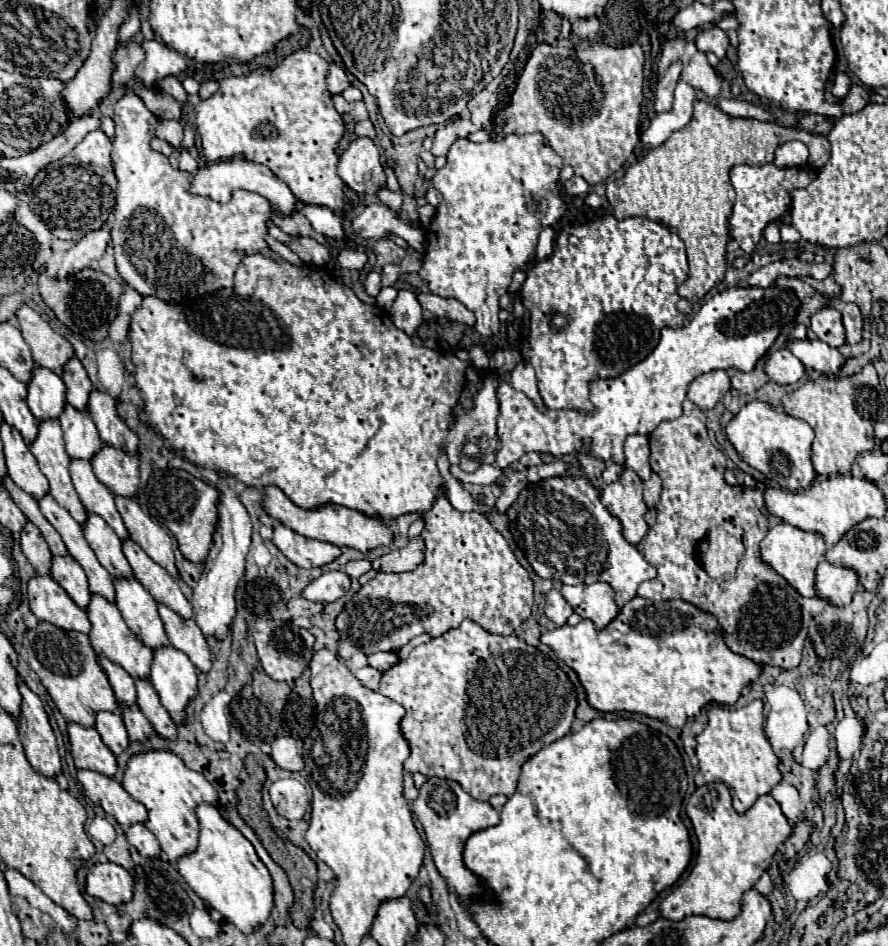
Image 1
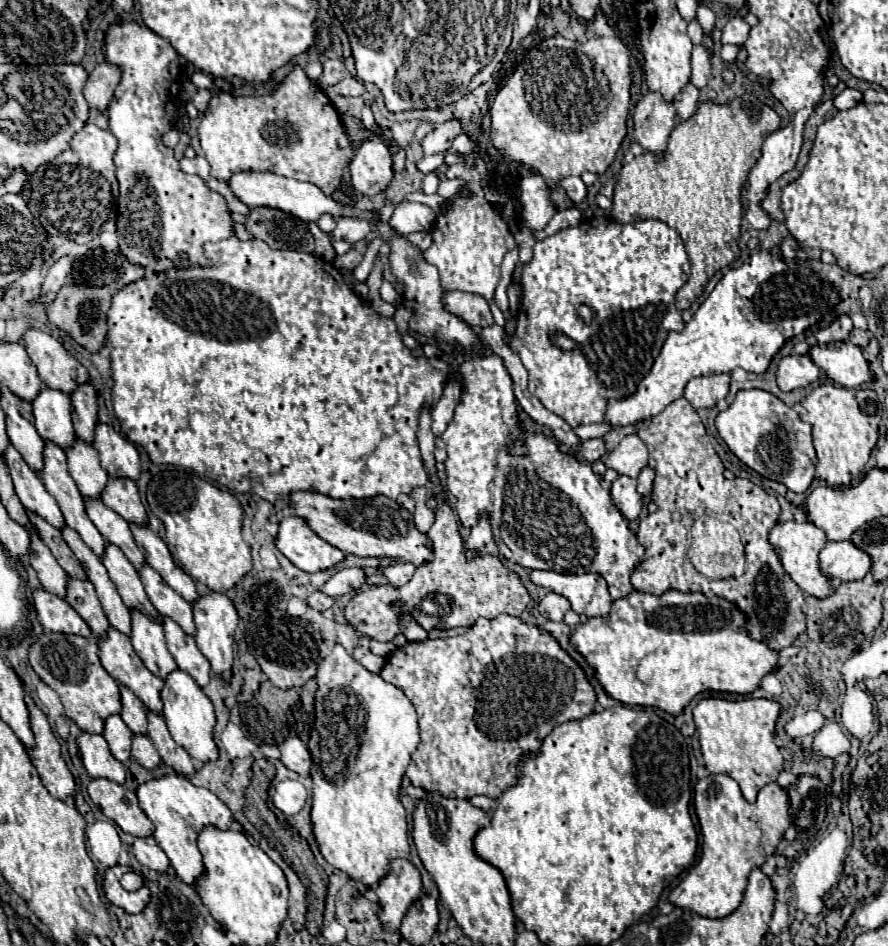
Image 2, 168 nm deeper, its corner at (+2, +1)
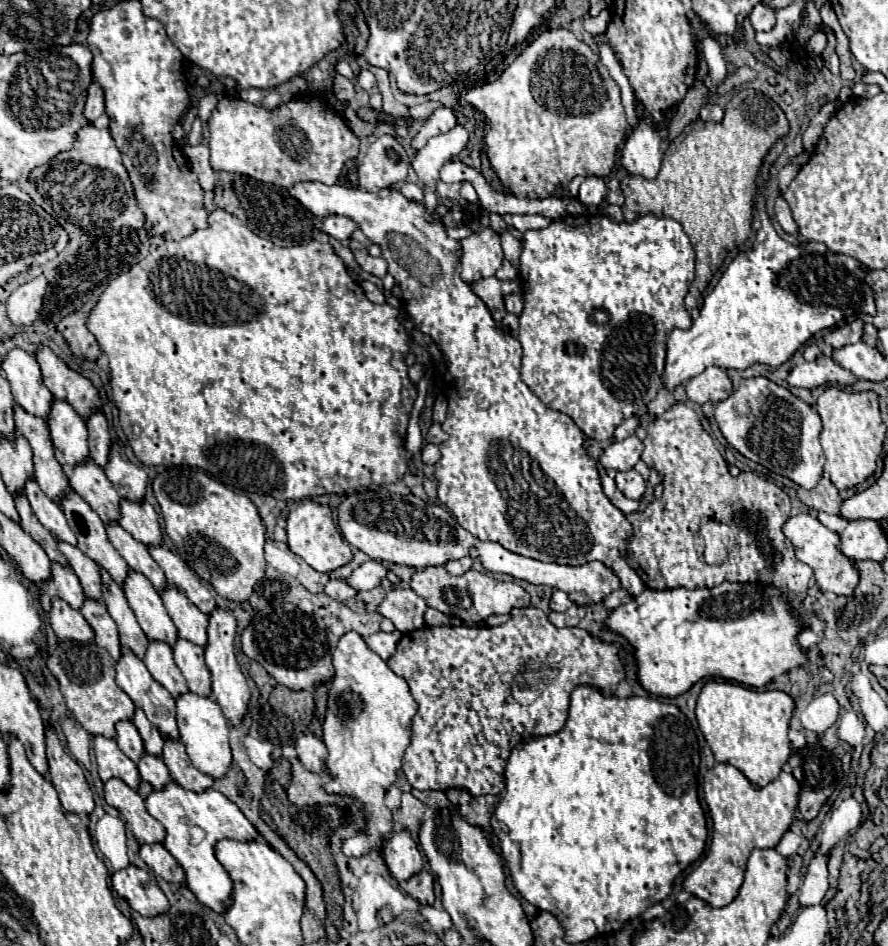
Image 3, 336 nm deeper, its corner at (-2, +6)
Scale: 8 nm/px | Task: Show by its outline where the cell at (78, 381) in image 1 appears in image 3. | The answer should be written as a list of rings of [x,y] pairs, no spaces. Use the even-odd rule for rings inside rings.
[[[94,412],[90,416],[90,420],[86,422],[88,426],[88,436],[90,436],[90,458],[104,468],[108,462],[108,454],[110,454],[110,432],[108,432],[108,422],[104,418],[102,412]]]

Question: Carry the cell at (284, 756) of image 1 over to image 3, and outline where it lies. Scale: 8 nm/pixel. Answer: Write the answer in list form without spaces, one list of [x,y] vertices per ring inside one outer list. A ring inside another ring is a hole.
[[[302,734],[296,744],[294,744],[296,752],[298,752],[298,760],[302,762],[302,766],[310,772],[322,774],[326,770],[326,746],[320,738],[316,738],[314,734]]]

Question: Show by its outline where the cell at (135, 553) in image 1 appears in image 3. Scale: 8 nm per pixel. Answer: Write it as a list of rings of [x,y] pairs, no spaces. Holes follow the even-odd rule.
[[[168,586],[162,592],[162,600],[168,610],[168,616],[172,618],[174,626],[178,628],[178,636],[200,648],[206,648],[208,616],[204,616],[182,592],[176,592],[176,588],[172,588],[172,586]]]

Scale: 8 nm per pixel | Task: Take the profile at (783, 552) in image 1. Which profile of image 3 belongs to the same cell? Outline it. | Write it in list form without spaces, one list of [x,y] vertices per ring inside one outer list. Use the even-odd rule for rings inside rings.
[[[802,512],[794,518],[790,518],[784,524],[784,534],[796,548],[796,558],[808,564],[814,570],[816,584],[820,586],[822,592],[832,592],[832,594],[842,594],[842,596],[852,596],[860,576],[854,566],[854,562],[840,552],[840,536],[832,530],[828,530],[816,516]]]

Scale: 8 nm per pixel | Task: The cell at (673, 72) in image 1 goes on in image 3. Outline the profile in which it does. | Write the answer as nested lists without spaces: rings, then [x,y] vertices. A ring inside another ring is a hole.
[[[640,120],[638,128],[626,140],[626,146],[622,150],[622,166],[632,176],[642,176],[652,180],[658,176],[662,156],[664,152],[660,134],[656,132],[654,126]]]

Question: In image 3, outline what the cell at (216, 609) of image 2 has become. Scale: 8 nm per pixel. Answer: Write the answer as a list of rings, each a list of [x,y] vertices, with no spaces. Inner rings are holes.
[[[216,608],[210,616],[210,626],[208,626],[208,646],[206,646],[206,666],[212,672],[212,694],[210,698],[220,706],[224,716],[232,726],[240,726],[246,710],[248,710],[248,700],[250,700],[250,688],[248,682],[236,662],[234,656],[234,634],[236,634],[236,620],[230,612]]]

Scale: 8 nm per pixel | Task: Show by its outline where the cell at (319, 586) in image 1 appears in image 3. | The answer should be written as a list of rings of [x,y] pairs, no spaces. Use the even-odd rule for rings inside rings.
[[[368,560],[360,568],[356,568],[356,572],[352,572],[352,576],[346,582],[352,584],[352,588],[356,588],[356,590],[372,590],[372,588],[380,586],[380,582],[386,574],[388,574],[388,568],[382,562]]]

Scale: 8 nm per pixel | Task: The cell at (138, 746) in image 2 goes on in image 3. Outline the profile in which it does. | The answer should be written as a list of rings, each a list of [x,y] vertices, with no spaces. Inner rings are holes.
[[[148,752],[140,758],[138,770],[140,770],[142,780],[148,782],[154,790],[162,790],[170,782],[170,774],[168,774],[164,760],[158,758],[158,756],[152,756]]]

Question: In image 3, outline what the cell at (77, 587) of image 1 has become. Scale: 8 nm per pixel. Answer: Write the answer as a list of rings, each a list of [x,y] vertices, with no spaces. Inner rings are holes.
[[[86,600],[84,606],[80,608],[82,616],[88,620],[90,628],[96,634],[96,644],[104,650],[108,650],[108,654],[118,662],[122,652],[120,652],[120,642],[118,642],[118,628],[114,624],[114,620],[110,618],[106,606],[102,602],[96,600]]]

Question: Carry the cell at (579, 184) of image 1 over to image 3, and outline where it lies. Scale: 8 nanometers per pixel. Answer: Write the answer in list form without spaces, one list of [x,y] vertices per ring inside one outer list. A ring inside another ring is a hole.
[[[586,178],[580,186],[580,202],[586,206],[598,206],[606,198],[606,184],[602,178]]]

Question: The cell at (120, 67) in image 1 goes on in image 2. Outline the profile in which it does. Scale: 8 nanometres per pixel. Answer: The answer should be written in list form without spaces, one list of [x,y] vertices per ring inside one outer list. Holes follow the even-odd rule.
[[[106,61],[96,65],[88,77],[88,83],[84,85],[84,97],[86,97],[88,105],[104,113],[114,97],[114,91],[118,87],[120,79],[122,79],[122,73],[120,73],[118,65],[106,63]]]

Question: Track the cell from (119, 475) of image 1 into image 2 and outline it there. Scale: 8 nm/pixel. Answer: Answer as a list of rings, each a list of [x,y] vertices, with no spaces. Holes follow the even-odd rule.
[[[110,477],[102,491],[102,501],[126,521],[146,523],[146,509],[140,501],[136,481],[128,477]]]

